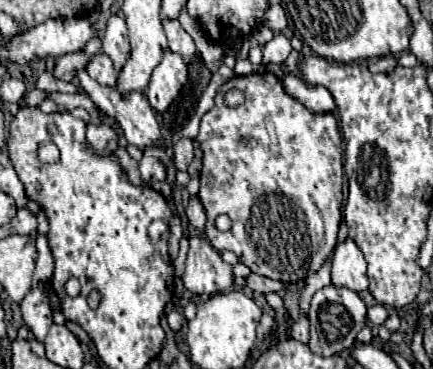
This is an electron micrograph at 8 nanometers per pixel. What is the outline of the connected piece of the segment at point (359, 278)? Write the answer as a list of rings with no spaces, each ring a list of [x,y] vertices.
[[[345,239],[335,247],[331,259],[331,281],[337,287],[349,287],[357,293],[367,289],[367,263],[353,239]]]

